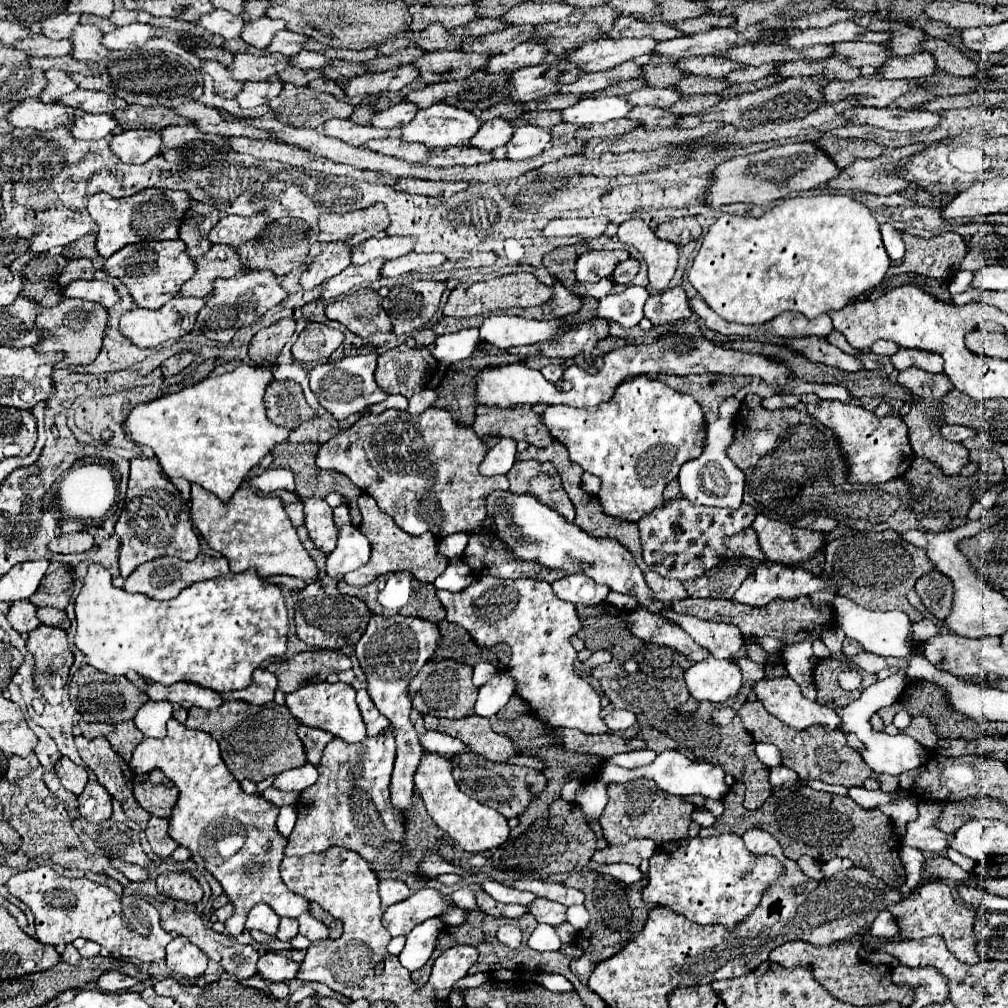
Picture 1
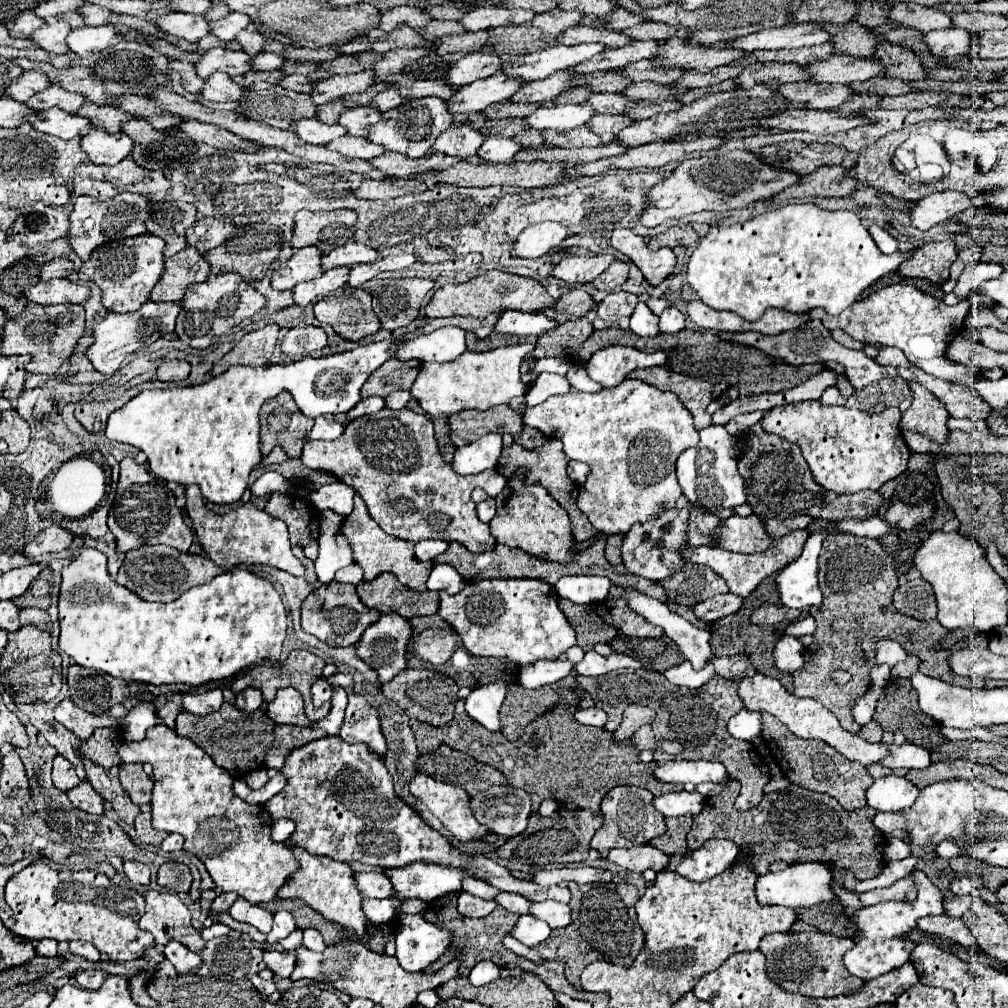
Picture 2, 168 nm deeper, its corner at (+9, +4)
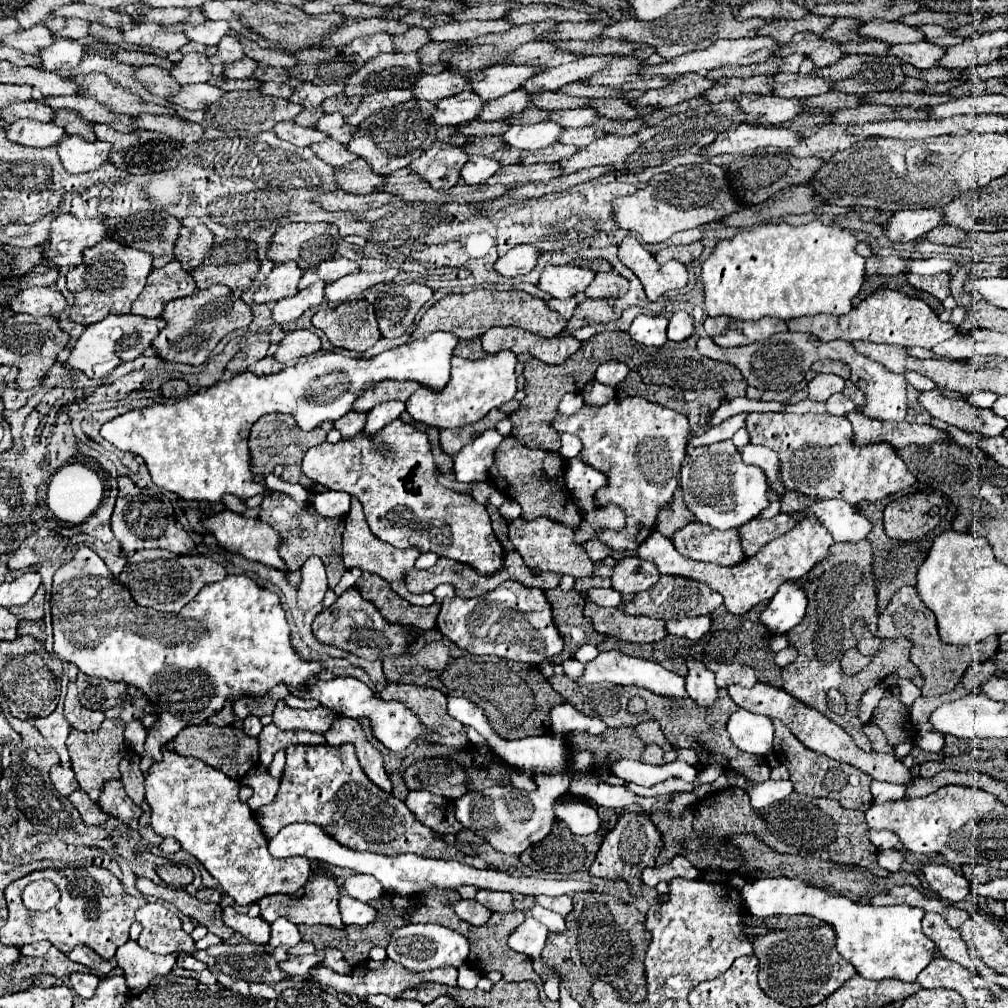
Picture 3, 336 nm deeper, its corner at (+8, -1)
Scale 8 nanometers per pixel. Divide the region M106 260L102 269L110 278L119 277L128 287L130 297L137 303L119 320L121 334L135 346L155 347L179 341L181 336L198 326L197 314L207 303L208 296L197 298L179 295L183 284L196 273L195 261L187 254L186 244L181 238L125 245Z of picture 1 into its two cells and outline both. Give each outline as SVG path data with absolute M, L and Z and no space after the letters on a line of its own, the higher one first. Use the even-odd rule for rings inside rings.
M180 239L142 241L125 245L106 259L102 268L110 278L119 277L128 287L130 297L137 306L156 310L171 302L181 287L196 273L196 264L187 254L186 244Z
M178 294L171 299L171 302L156 310L135 306L119 320L121 334L139 347L155 347L164 343L179 341L181 336L190 333L198 326L197 314L205 306L207 300L208 296L197 298L183 297Z

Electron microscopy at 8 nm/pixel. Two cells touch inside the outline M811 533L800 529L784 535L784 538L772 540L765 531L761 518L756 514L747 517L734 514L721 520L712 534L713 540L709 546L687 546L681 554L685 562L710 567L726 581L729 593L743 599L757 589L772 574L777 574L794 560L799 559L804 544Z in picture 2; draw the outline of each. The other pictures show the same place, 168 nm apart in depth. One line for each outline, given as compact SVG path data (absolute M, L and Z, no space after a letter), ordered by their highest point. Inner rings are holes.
M734 514L727 519L721 520L718 527L714 529L712 537L711 547L717 547L725 551L741 554L759 553L770 548L772 544L772 539L765 531L761 518L756 516L756 514L747 517L741 517L741 515Z
M808 528L793 531L793 533L784 535L784 538L772 540L770 548L759 553L733 553L710 545L704 545L699 547L687 546L683 548L681 554L685 562L710 567L710 569L714 570L714 573L717 573L726 581L729 593L738 595L743 600L748 598L764 582L764 579L767 579L772 574L777 574L781 569L793 563L794 560L799 559L799 555L802 553L804 544L810 534Z

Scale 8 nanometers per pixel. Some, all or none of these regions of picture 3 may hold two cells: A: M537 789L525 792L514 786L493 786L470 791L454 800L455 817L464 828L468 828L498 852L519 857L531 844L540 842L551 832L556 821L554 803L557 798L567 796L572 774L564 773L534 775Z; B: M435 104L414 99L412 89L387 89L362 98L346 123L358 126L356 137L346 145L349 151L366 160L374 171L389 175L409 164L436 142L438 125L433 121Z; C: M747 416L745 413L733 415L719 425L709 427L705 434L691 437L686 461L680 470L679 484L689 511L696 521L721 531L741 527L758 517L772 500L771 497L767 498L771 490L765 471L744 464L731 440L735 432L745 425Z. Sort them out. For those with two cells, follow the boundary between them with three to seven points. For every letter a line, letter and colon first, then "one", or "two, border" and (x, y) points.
A: one
B: two, border (413, 99), (411, 98), (397, 105), (383, 108), (357, 125)
C: two, border (730, 439), (727, 438), (715, 443), (689, 448)

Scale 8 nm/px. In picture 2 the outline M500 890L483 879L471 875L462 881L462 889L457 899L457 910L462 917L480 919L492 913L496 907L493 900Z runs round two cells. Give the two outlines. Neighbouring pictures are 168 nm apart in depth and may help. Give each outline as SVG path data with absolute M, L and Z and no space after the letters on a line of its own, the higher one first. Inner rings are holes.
M471 875L471 877L466 877L462 881L461 891L466 891L474 897L480 897L481 899L494 900L497 898L500 890L493 887L483 879L478 879L477 877Z
M466 891L459 892L457 899L458 913L466 918L480 919L486 917L498 906L493 900L474 897L474 895L470 895Z

